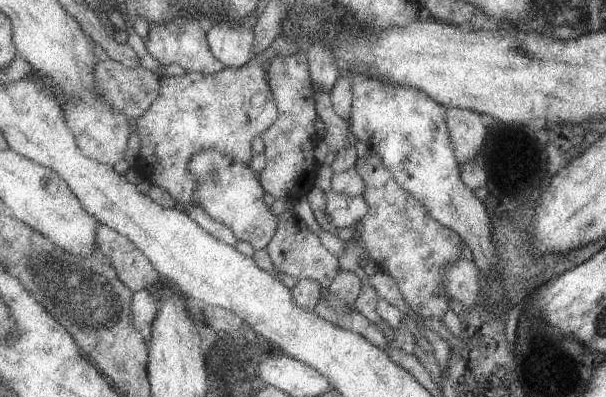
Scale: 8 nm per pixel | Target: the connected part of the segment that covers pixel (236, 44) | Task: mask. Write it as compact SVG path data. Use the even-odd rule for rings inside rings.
M214 25L205 33L205 38L210 50L210 53L226 68L239 68L252 57L254 31L248 26L240 26L239 28L229 28L228 26Z

